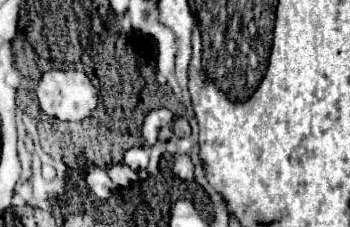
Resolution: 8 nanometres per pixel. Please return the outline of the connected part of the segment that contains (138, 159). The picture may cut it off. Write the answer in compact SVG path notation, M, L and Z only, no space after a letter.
M131 148L129 152L125 152L125 164L135 172L147 168L147 162L149 162L149 152L145 148Z

